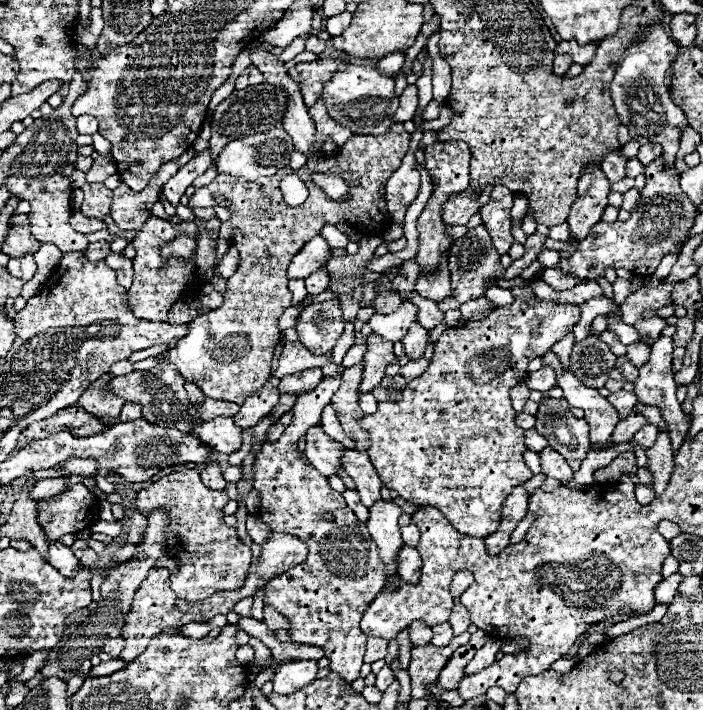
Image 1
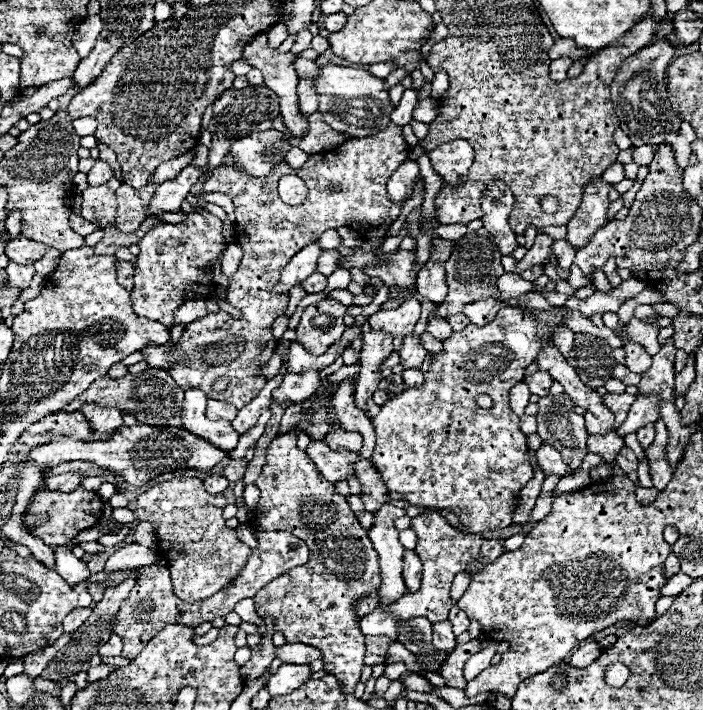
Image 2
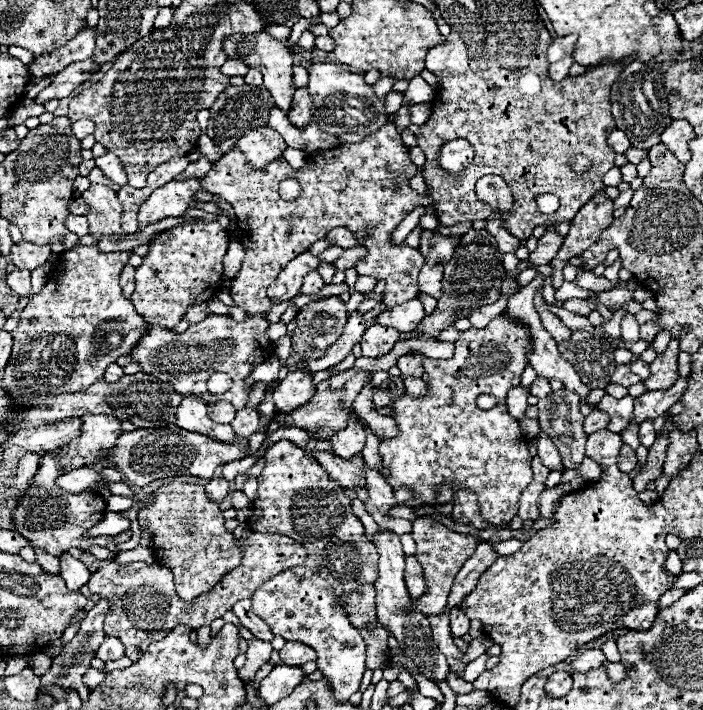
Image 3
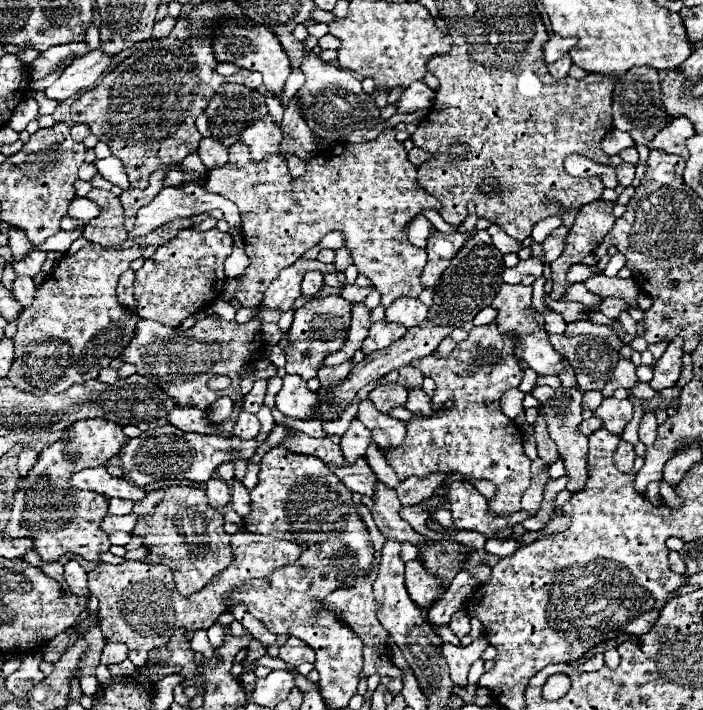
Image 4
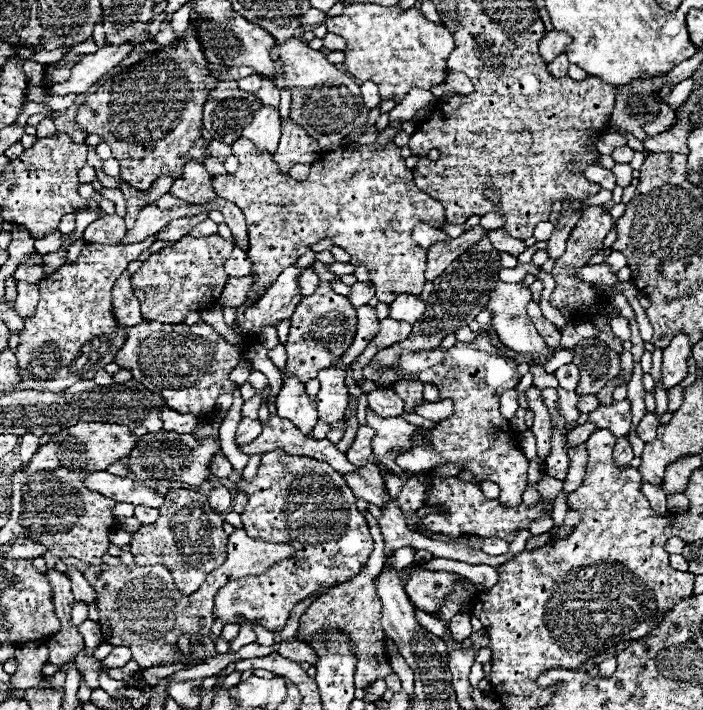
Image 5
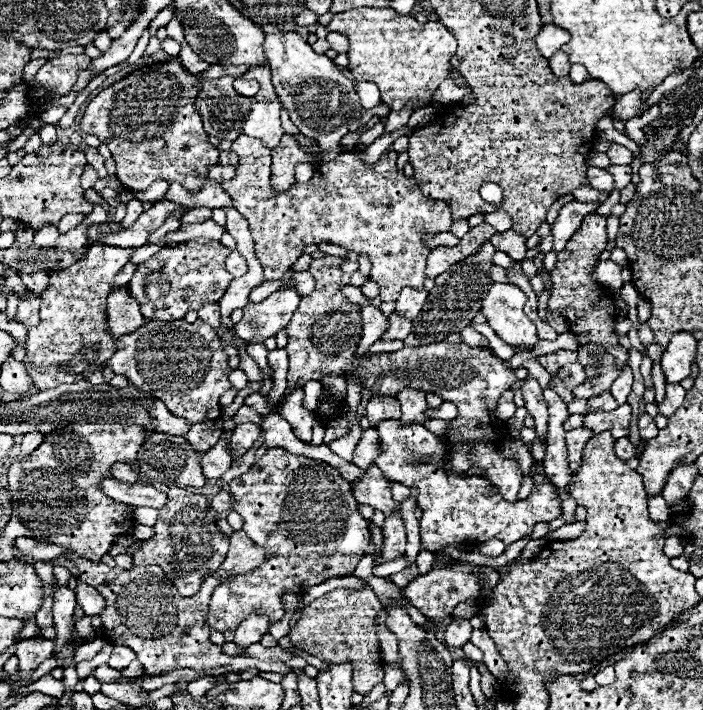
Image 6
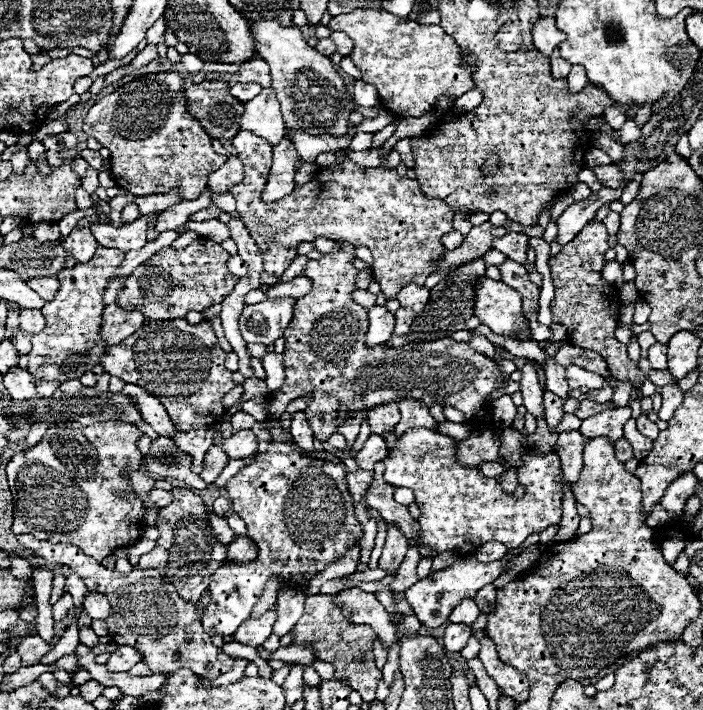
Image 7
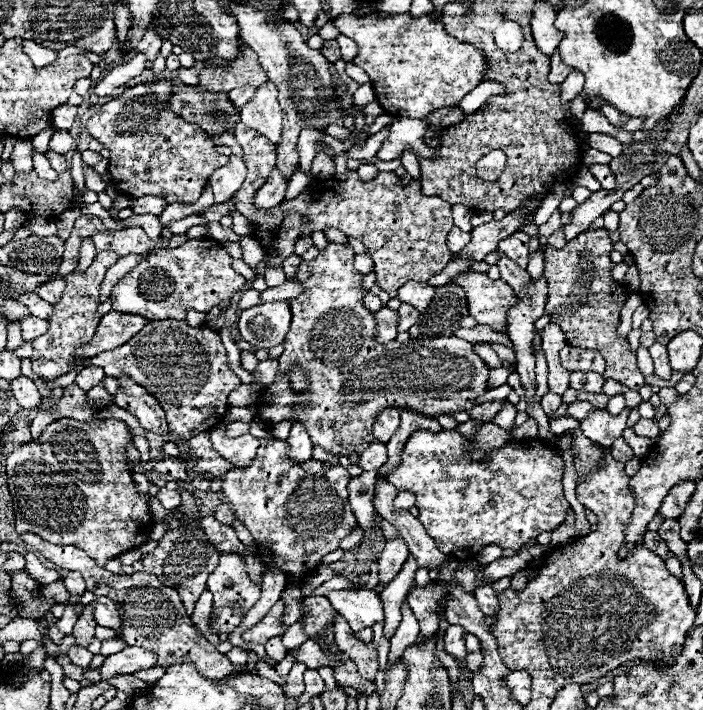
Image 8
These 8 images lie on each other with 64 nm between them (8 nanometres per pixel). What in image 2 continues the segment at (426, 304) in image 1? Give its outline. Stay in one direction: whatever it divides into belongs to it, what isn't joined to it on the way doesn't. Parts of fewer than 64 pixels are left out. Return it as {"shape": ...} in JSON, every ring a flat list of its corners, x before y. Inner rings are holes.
{"shape":[[428,318,426,332,436,336,438,340,444,340,444,338,448,338,452,334,452,328,448,326,448,322,444,318]]}

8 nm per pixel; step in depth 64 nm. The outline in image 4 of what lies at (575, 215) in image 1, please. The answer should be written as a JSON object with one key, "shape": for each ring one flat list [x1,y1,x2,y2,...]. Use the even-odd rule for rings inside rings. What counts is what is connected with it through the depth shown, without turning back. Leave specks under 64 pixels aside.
{"shape":[[596,200,596,202,590,202,586,206,580,208,576,220,574,220,574,226,570,228,568,236,566,236,566,242,564,242,564,250,562,254,550,264,552,268,552,298,554,300,560,300,560,296,564,294,564,290,570,286,570,282,566,280,566,272,570,266,578,264,582,258,586,258,588,254,592,254,596,250,596,246,600,244,600,240,612,230,612,224,614,224,614,216,612,216,612,208,614,208,614,202,608,202,608,200]]}

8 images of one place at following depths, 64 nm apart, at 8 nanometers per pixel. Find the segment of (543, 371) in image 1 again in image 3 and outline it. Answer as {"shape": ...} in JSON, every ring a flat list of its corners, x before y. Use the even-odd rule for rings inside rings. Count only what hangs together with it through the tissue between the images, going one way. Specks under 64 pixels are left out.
{"shape":[[536,376,536,380,530,384,530,394,532,394,532,396,544,398,544,396,548,396,550,392,552,392,550,382,548,382,548,378,544,378,544,376]]}

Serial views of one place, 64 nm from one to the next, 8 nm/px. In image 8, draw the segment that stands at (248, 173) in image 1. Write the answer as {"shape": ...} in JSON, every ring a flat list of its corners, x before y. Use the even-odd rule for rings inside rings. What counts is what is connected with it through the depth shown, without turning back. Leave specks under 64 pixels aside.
{"shape":[[266,82,264,86,258,88,256,96,240,110,242,122,248,128,266,136,274,144,282,140,282,114,276,96,278,96,276,86,272,82]]}

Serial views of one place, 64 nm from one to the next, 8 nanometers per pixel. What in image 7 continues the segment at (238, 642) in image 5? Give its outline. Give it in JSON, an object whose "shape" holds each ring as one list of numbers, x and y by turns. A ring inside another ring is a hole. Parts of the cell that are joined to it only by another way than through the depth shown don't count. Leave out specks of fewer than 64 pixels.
{"shape":[[276,608,268,610,260,618,246,618,236,630,234,640,246,646,260,646,272,634,274,622,276,622]]}

